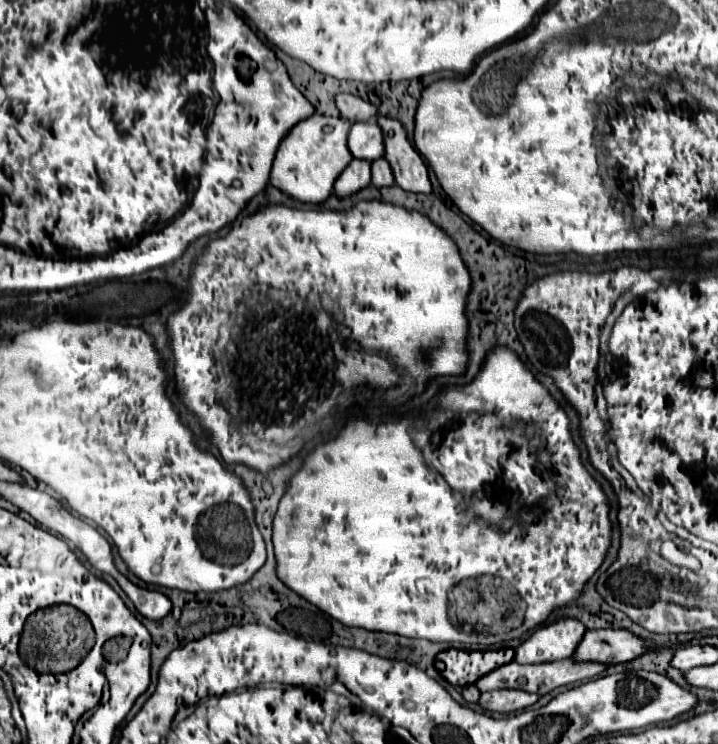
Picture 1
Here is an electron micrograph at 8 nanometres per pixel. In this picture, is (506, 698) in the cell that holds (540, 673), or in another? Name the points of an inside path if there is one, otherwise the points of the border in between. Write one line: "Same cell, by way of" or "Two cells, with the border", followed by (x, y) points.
Two cells, with the border (481, 693), (489, 692), (492, 690), (499, 690), (502, 688), (515, 688), (525, 690), (526, 692), (533, 692), (540, 695)

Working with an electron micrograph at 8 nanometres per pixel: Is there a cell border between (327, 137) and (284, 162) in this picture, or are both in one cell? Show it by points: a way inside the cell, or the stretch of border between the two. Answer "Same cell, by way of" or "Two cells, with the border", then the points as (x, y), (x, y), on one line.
Same cell, by way of (324, 147), (307, 161)

